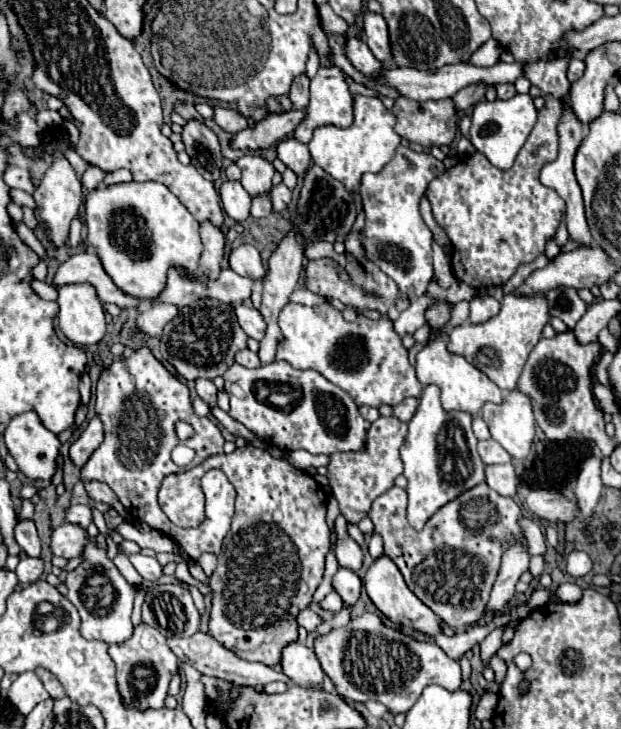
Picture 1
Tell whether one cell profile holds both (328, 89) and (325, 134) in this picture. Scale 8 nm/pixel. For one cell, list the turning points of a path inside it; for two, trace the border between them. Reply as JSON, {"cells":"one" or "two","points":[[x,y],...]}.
{"cells":"two","points":[[308,144],[312,140],[314,129],[316,127],[319,127],[320,125],[332,124],[333,126],[341,128],[346,128],[352,125],[353,96]]}

